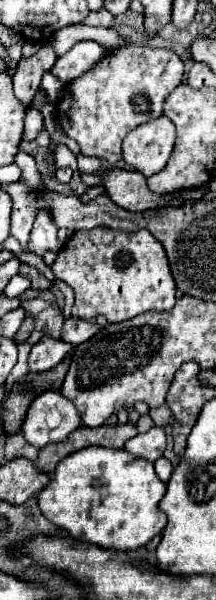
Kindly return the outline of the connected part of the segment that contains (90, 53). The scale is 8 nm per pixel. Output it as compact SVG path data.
M80 41L68 53L58 57L58 61L52 67L52 75L56 75L58 79L62 75L64 81L72 81L80 77L84 71L88 71L88 67L98 63L104 55L108 55L108 49L104 49L96 41Z

